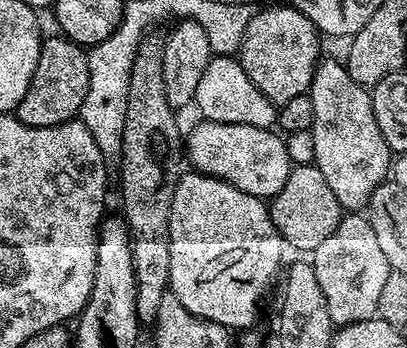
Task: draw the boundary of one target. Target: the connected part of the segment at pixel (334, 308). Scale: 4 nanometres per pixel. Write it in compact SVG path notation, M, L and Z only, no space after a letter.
M360 212L345 213L341 217L338 228L334 228L334 232L330 232L327 240L318 244L316 250L311 251L310 261L314 273L318 275L318 285L322 287L322 292L326 295L326 309L330 312L333 327L349 326L367 318L377 317L378 296L386 284L386 276L390 271L386 255L378 245L378 236L374 236L374 228L367 216Z

